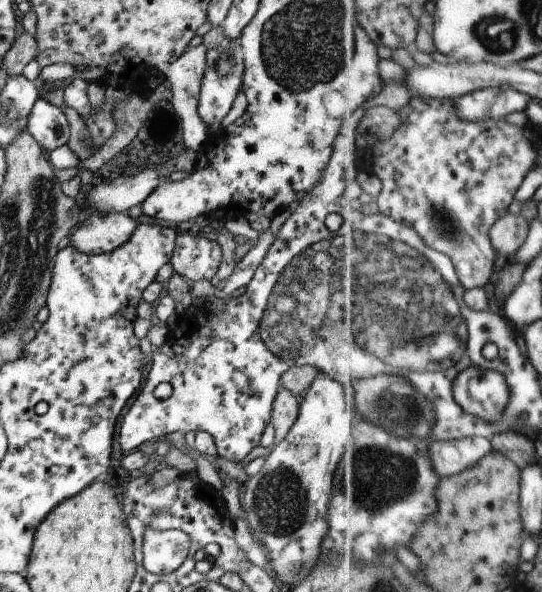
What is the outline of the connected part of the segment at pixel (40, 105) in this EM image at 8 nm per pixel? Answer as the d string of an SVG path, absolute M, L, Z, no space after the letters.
M38 98L27 115L25 128L34 141L51 152L67 143L69 125L61 107Z

